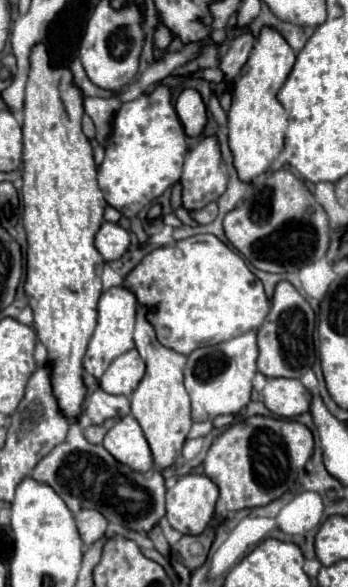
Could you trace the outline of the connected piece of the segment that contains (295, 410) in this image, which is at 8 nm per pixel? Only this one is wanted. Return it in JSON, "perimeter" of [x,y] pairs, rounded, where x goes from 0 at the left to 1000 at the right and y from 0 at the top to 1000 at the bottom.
{"perimeter":[[[770,644],[753,675],[759,692],[810,712],[845,712],[868,702],[885,702],[891,692],[891,668],[868,658],[862,647]]]}

